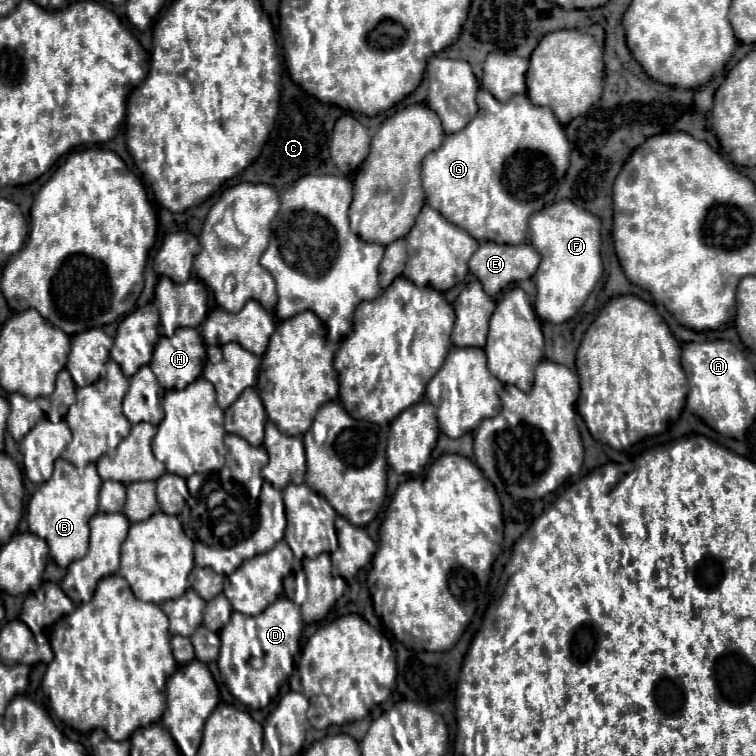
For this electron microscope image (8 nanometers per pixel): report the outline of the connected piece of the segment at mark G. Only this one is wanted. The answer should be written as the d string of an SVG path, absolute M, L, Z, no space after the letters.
M479 90L477 106L477 116L463 130L449 134L441 148L423 160L421 178L427 204L439 210L449 222L455 222L455 226L467 230L475 240L521 244L527 238L529 216L555 200L557 186L563 182L569 166L569 140L553 112L533 106L525 94L517 94L503 104L487 90Z

